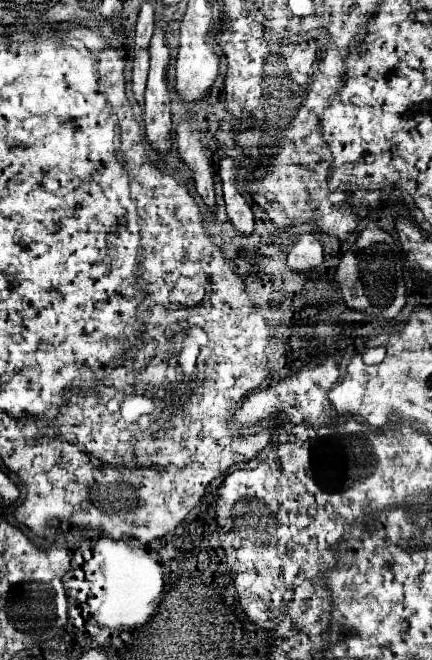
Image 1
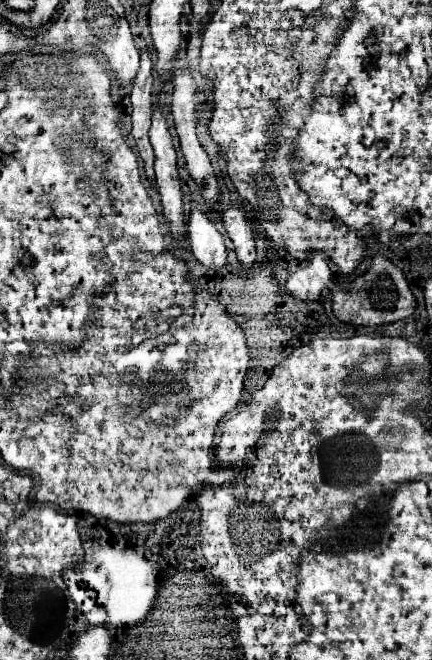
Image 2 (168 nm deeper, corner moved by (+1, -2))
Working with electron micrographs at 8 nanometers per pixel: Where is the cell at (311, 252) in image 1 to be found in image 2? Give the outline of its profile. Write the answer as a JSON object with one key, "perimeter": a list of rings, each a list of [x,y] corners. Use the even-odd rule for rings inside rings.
{"perimeter":[[[314,251],[304,259],[300,269],[294,271],[286,281],[286,291],[290,291],[294,297],[302,301],[314,301],[320,297],[320,293],[326,289],[326,285],[332,279],[332,271],[320,251]]]}

